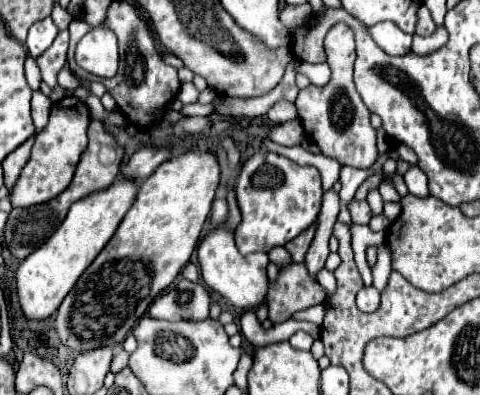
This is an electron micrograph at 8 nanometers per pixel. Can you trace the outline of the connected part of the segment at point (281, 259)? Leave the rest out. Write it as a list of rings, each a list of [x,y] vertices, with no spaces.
[[[273,247],[269,251],[269,259],[273,263],[277,263],[279,267],[287,267],[287,263],[291,263],[291,257],[289,257],[289,253],[287,253],[285,247]]]

